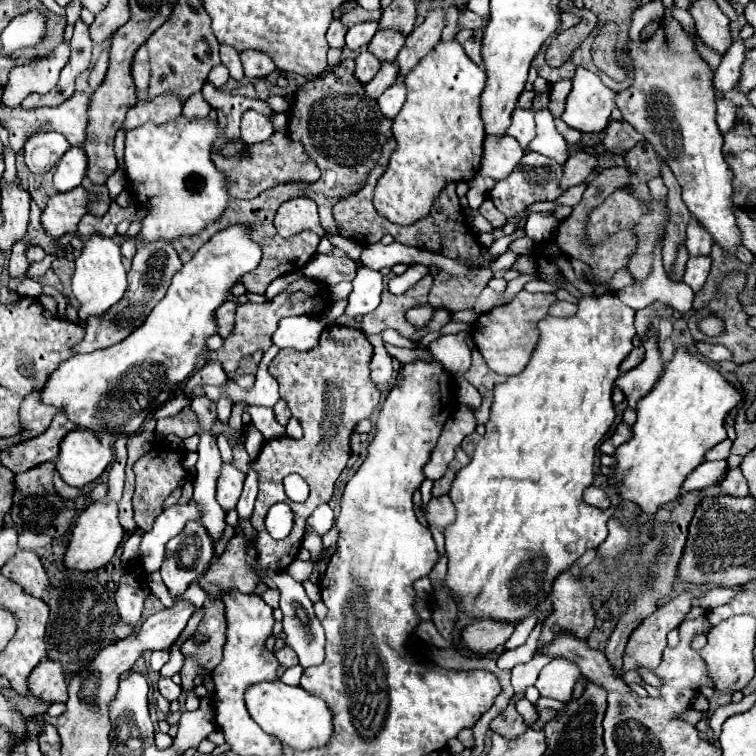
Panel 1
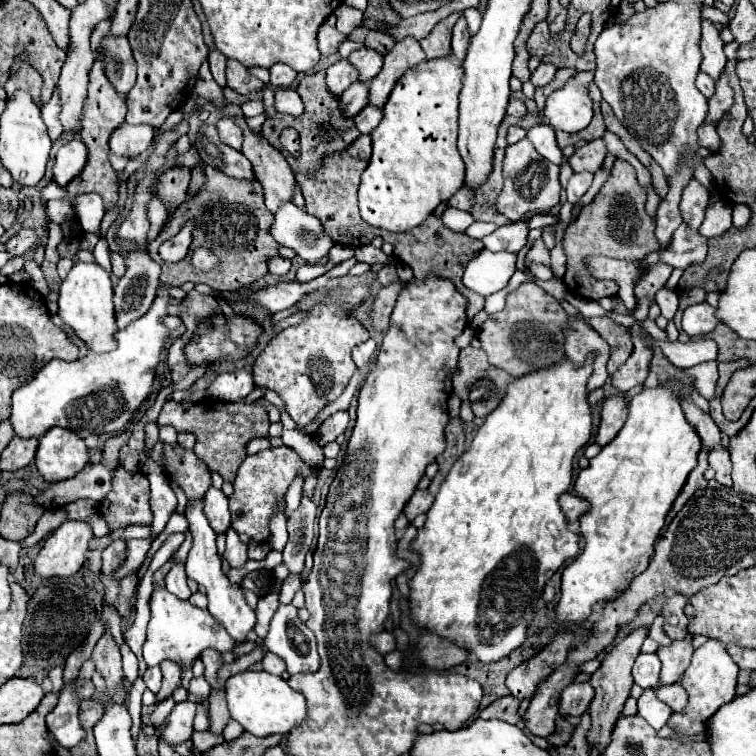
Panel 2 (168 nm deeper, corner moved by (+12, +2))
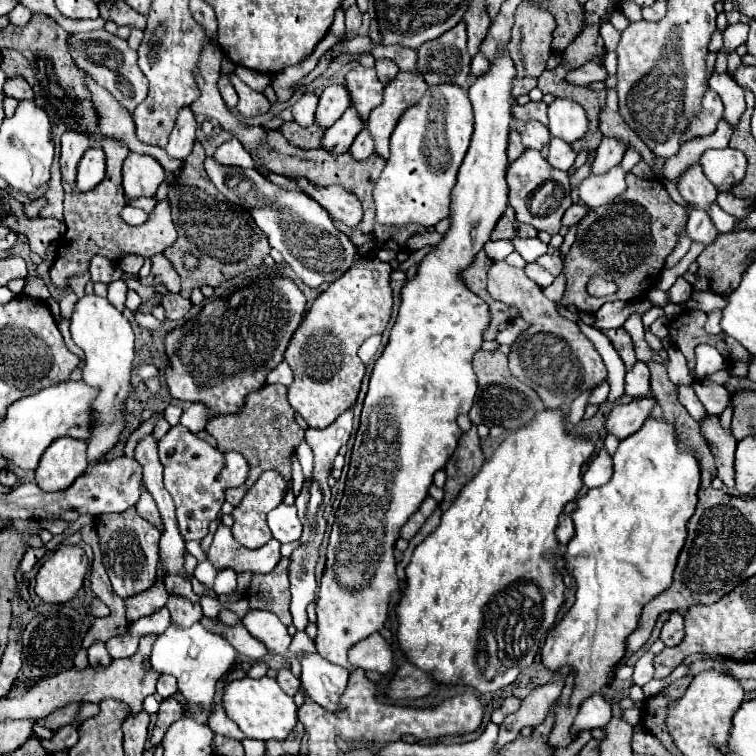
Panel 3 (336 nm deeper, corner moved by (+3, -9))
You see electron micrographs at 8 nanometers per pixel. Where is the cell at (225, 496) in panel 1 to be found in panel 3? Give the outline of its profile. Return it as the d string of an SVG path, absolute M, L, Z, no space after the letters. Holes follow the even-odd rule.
M219 526L213 538L213 544L207 552L207 560L217 568L233 568L237 574L241 572L261 572L267 574L275 568L279 562L281 544L271 538L271 540L261 548L250 550L237 544L237 540L231 536L231 528Z

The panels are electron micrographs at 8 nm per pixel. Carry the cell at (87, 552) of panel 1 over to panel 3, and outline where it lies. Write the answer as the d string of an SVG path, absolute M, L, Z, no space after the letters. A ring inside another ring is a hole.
M61 546L39 568L35 576L35 594L47 604L65 604L73 600L83 586L89 560L79 546Z

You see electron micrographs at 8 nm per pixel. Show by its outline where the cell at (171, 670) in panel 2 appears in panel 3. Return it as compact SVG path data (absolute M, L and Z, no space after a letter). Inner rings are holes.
M165 698L161 702L161 708L157 712L157 724L153 728L153 734L151 734L151 744L153 748L157 748L169 728L169 724L173 724L173 720L179 720L183 716L183 706L175 700L175 698Z

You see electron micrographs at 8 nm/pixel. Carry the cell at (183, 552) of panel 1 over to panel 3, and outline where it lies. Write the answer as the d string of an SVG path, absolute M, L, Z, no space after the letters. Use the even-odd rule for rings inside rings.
M199 622L191 628L177 628L169 626L163 634L159 634L153 654L151 654L151 666L161 674L173 674L179 682L179 692L185 698L185 716L193 716L199 720L199 724L209 724L209 716L213 714L213 698L215 698L215 686L219 678L231 668L231 664L237 658L237 650L219 634L207 632Z

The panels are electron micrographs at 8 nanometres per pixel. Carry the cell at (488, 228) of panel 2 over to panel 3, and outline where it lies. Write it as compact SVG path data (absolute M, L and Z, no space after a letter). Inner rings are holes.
M537 237L536 238L512 238L511 242L514 245L515 251L519 252L523 259L527 263L535 262L535 260L547 253L548 245L541 242Z

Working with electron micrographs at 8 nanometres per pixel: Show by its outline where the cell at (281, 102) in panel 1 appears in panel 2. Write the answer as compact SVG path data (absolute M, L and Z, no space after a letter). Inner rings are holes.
M249 100L245 102L241 108L245 117L254 117L263 113L264 111L263 103L261 100Z

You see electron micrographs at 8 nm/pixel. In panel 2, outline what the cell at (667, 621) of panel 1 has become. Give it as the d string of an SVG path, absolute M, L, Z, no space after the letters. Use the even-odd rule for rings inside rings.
M638 627L634 629L632 633L628 633L610 653L606 653L600 669L596 673L592 673L592 679L590 679L590 685L594 687L594 699L590 703L590 717L592 717L592 729L588 731L588 741L592 747L598 749L598 753L604 751L604 747L608 745L610 741L610 733L612 733L612 727L616 723L616 719L620 717L622 713L622 707L624 707L624 701L628 699L630 695L630 689L634 685L634 679L632 679L632 665L640 653L640 647L642 647L642 641L648 637L648 627Z

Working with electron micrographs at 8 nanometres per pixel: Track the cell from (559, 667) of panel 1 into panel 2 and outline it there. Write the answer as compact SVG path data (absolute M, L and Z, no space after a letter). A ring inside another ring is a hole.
M572 682L566 689L560 691L560 699L558 699L560 701L560 713L580 717L588 709L592 697L594 697L594 689L589 682Z

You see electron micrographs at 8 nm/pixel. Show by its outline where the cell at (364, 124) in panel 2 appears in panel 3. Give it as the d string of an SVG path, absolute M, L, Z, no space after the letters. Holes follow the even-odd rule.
M363 128L357 138L353 140L351 148L349 148L349 154L355 158L355 160L367 160L371 154L373 154L373 138L369 134L367 128Z

